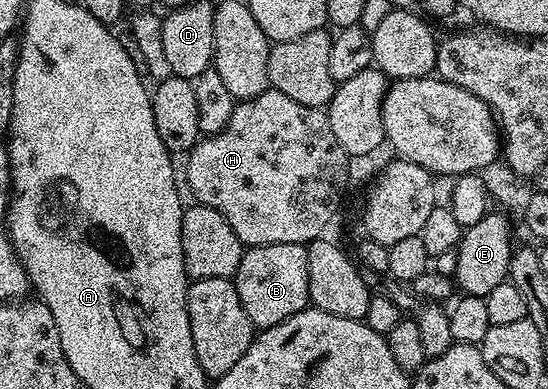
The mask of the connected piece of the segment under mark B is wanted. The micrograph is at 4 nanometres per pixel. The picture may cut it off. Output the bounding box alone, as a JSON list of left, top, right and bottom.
[233,244,311,330]

